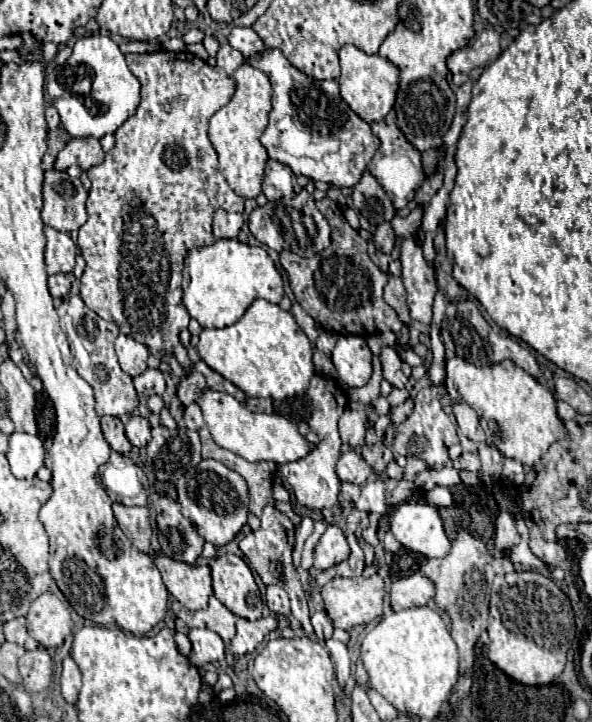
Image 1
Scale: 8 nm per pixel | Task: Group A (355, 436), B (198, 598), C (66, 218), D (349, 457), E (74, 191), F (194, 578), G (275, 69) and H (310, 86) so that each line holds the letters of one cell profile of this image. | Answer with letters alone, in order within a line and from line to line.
A
B F
C E
D
G H

